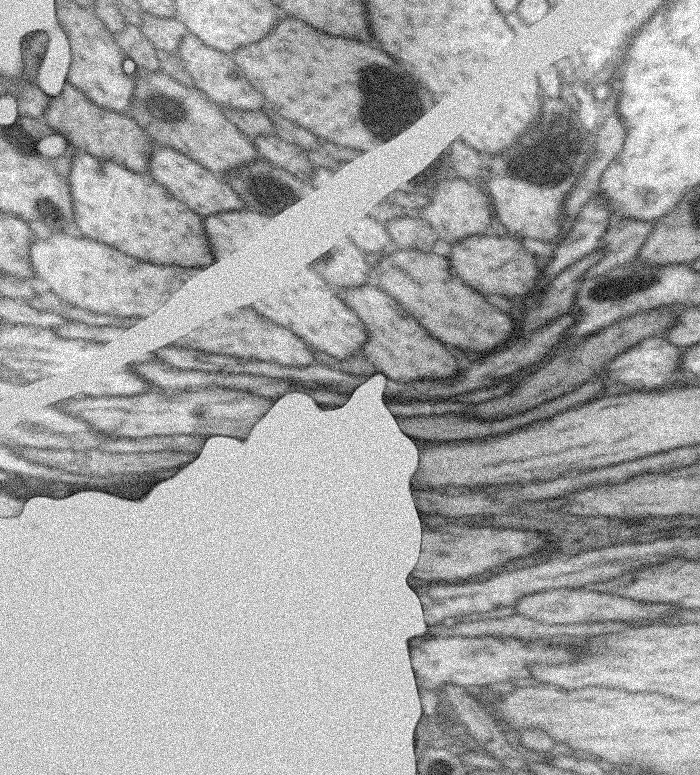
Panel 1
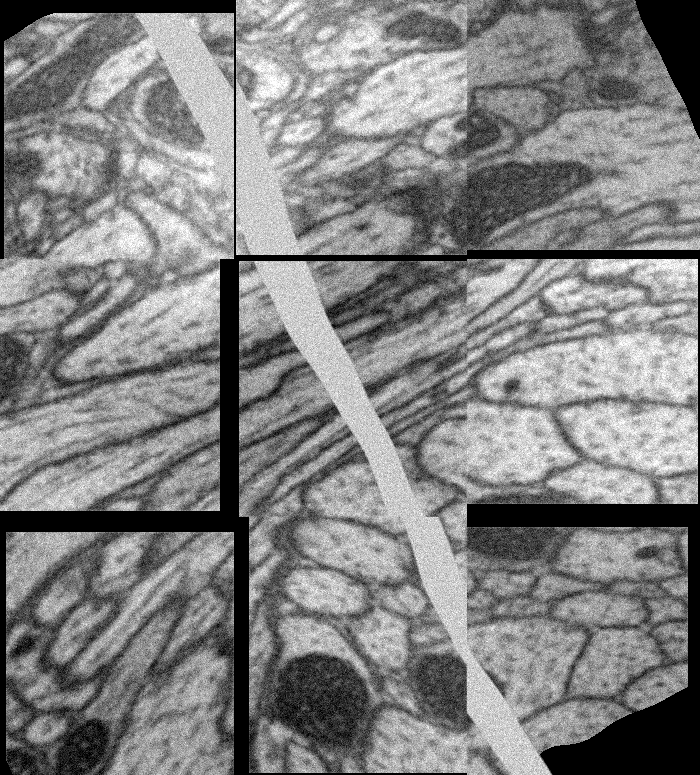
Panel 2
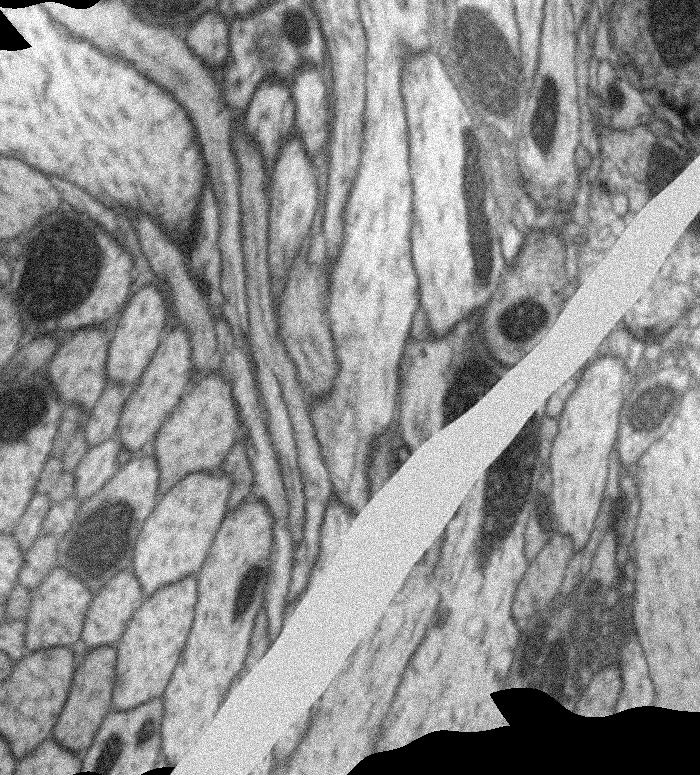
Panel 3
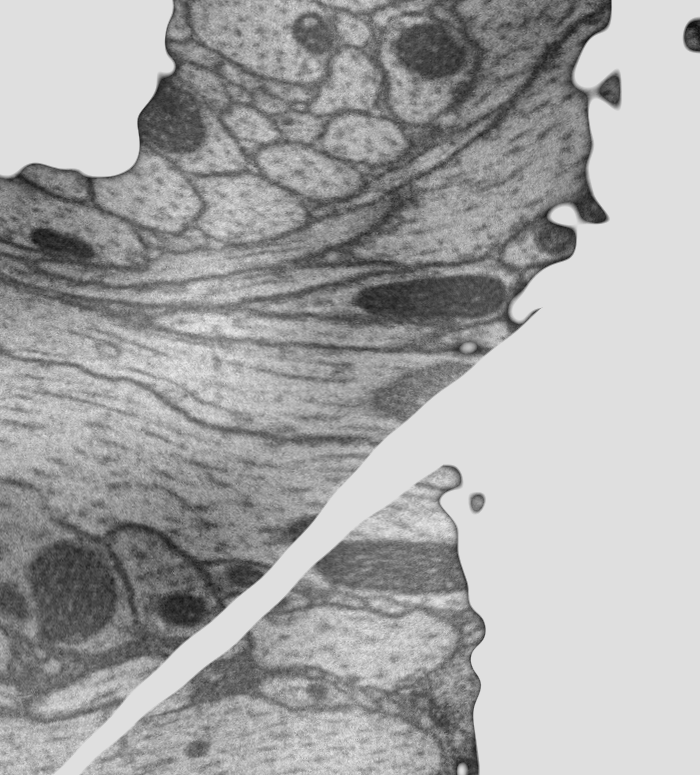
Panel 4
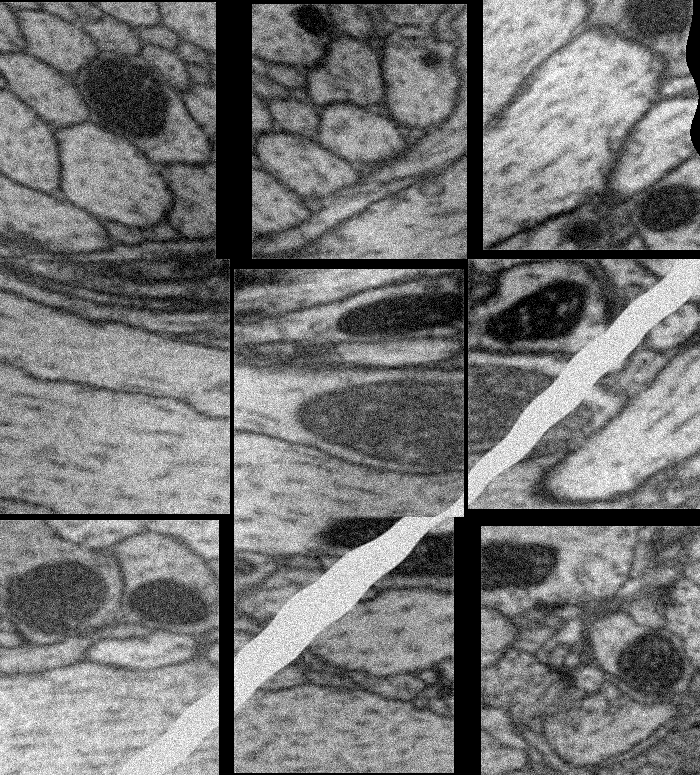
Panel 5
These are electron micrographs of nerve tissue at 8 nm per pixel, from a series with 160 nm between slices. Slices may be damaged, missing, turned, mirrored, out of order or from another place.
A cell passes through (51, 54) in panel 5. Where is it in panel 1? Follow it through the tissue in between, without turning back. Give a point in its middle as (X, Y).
(168, 111)

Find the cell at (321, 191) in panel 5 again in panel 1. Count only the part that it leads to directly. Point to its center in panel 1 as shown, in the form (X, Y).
(425, 286)

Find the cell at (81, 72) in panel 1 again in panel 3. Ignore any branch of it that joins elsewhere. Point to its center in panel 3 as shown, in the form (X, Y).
(23, 710)

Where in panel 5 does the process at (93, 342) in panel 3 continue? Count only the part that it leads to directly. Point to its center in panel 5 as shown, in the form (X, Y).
(351, 75)

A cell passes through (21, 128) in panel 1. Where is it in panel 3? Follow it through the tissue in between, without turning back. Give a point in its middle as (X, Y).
(115, 772)

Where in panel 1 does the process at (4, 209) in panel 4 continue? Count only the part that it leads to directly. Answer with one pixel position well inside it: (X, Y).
(100, 279)

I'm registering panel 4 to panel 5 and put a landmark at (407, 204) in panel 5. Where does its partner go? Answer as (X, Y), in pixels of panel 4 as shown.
(397, 192)

